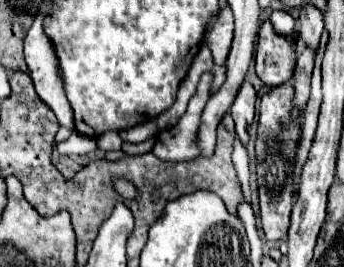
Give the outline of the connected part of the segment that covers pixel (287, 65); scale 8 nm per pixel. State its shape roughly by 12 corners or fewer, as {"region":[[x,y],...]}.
{"region":[[259,27],[255,69],[265,85],[293,77],[295,43]]}

